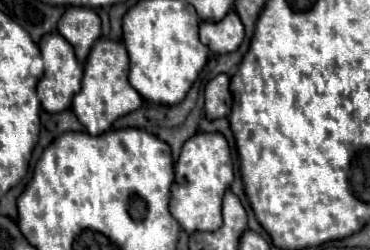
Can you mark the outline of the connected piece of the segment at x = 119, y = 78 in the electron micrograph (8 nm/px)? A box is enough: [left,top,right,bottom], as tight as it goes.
[73,40,143,136]

